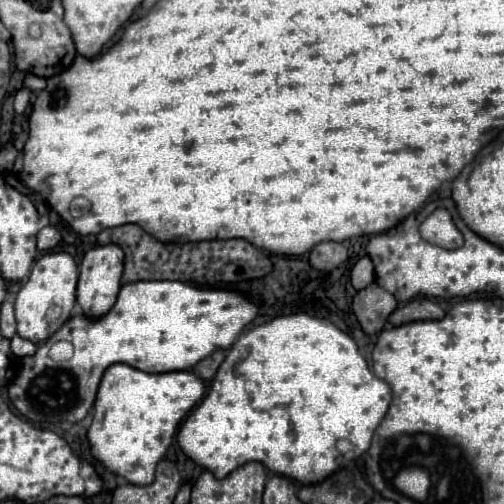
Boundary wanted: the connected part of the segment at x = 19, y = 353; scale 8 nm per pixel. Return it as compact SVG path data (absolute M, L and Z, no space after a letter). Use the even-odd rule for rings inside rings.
M15 336L15 338L11 338L11 350L13 350L13 354L15 354L17 358L23 358L23 356L35 354L37 346L35 346L33 342L21 338L21 336Z

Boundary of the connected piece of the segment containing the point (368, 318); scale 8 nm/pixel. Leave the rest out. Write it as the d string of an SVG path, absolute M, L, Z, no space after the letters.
M375 282L365 290L359 290L353 298L353 312L367 334L377 334L395 308L397 300Z

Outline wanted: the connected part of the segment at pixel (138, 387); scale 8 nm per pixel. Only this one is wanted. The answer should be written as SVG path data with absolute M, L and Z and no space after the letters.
M111 364L101 378L99 392L93 404L93 422L87 430L91 456L99 460L109 472L123 476L127 482L137 486L149 486L155 479L155 466L165 457L179 422L193 410L193 406L197 406L203 394L205 394L203 380L187 370L147 374L127 364Z

